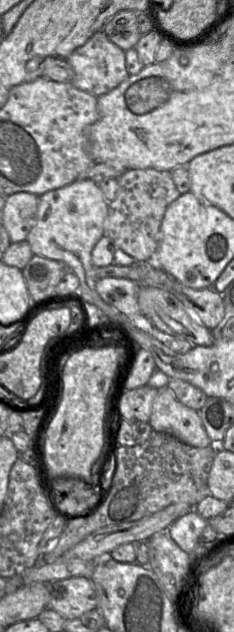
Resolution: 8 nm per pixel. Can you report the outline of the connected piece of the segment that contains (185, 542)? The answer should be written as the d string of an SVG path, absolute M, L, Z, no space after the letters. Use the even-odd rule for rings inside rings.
M195 510L178 518L167 529L172 540L186 553L192 553L200 535L207 525L207 521Z

